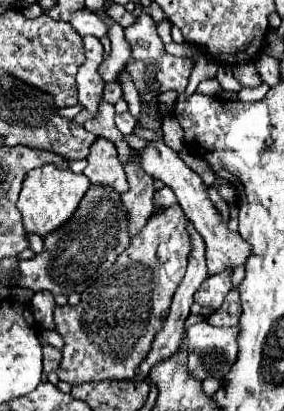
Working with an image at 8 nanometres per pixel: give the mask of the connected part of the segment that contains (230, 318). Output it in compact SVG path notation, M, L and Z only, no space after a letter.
M231 289L223 305L207 317L207 323L213 327L235 327L239 323L239 315L241 315L241 305L237 297L237 289Z

